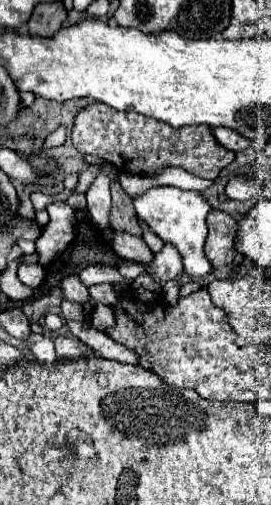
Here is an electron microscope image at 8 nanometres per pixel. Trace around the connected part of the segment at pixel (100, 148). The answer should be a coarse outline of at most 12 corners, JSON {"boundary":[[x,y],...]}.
{"boundary":[[102,102],[78,110],[72,144],[126,174],[178,166],[214,180],[234,152]]}

